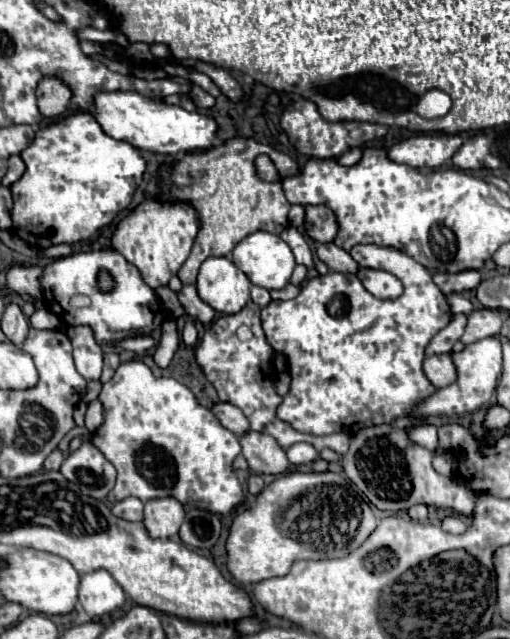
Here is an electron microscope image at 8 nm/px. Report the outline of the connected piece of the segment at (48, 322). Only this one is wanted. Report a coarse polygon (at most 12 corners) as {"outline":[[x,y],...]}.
{"outline":[[39,308],[29,320],[31,326],[55,330],[59,318]]}

